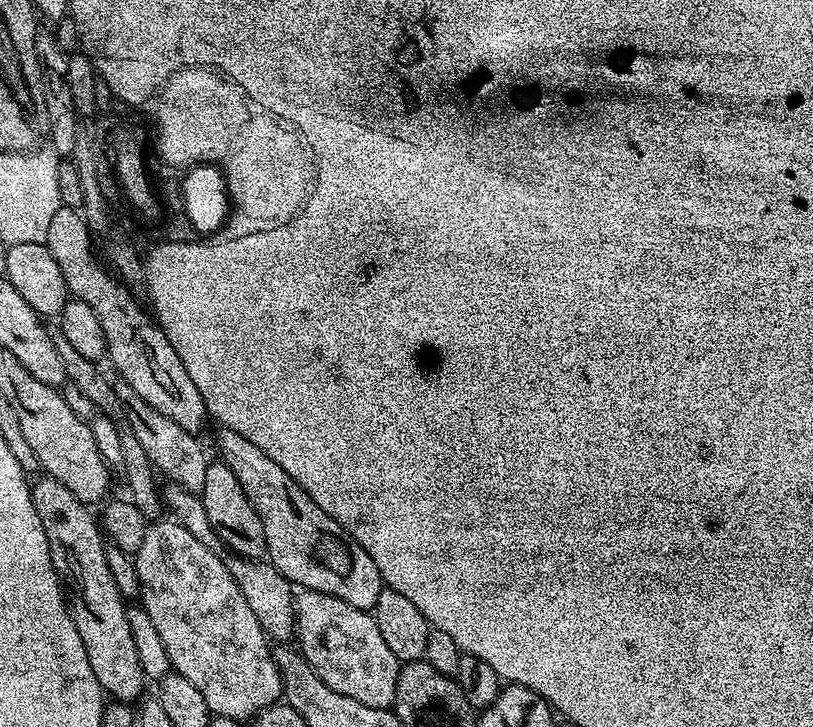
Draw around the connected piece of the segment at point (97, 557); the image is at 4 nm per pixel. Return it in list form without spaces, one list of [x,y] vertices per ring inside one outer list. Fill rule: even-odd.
[[[43,479],[31,485],[34,510],[38,510],[38,518],[42,518],[52,565],[64,589],[78,638],[82,638],[82,646],[86,646],[90,670],[94,670],[94,678],[98,678],[100,687],[113,701],[139,701],[145,695],[146,677],[138,662],[138,650],[134,650],[134,638],[130,638],[126,601],[110,574],[101,525],[97,517],[96,520],[92,517],[93,509],[74,498],[62,482]]]

